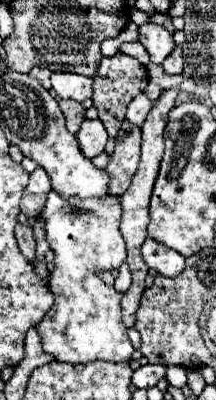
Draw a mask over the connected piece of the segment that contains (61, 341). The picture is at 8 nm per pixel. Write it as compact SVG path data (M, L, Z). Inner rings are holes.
M50 191L40 214L46 220L46 240L54 250L54 270L50 272L54 306L36 328L42 334L44 350L60 362L122 362L130 360L134 352L122 322L122 294L96 276L98 268L118 268L126 258L124 238L118 230L122 206L116 196L106 196L98 204L98 210L76 212L69 201Z

